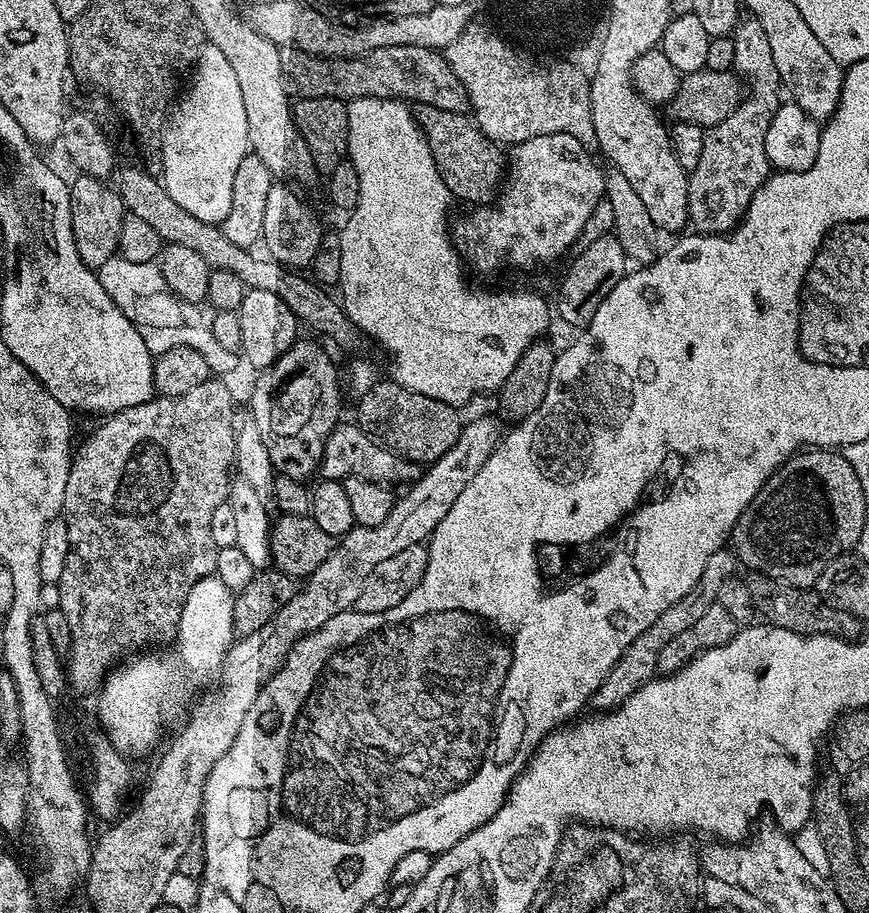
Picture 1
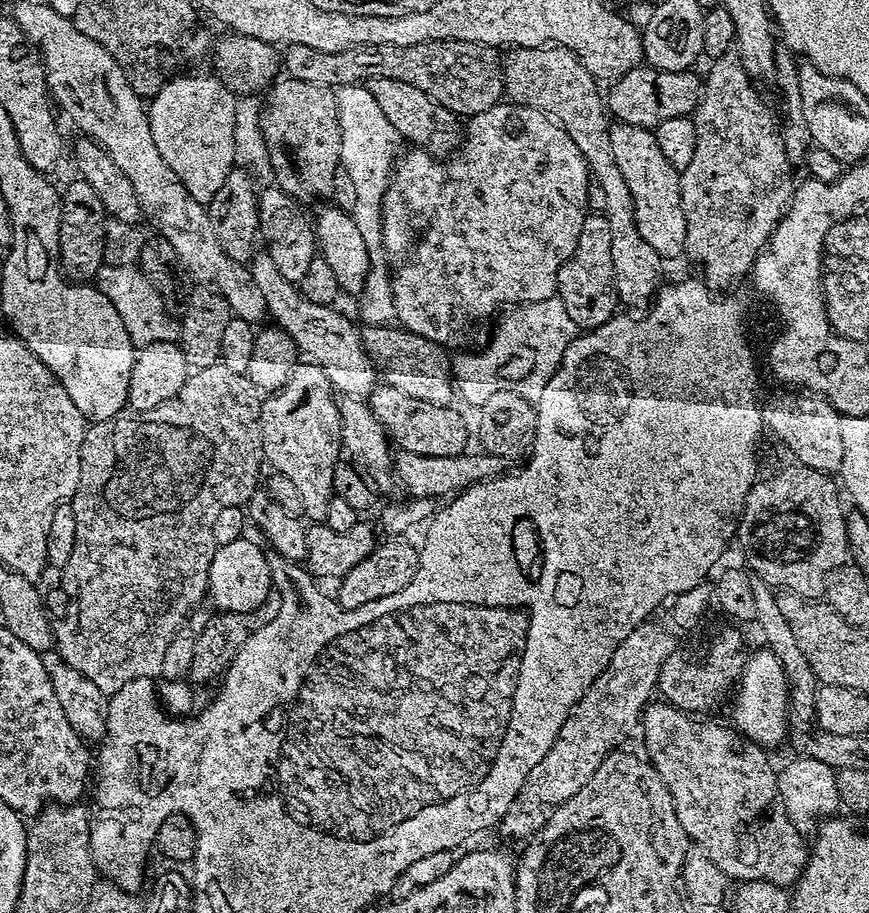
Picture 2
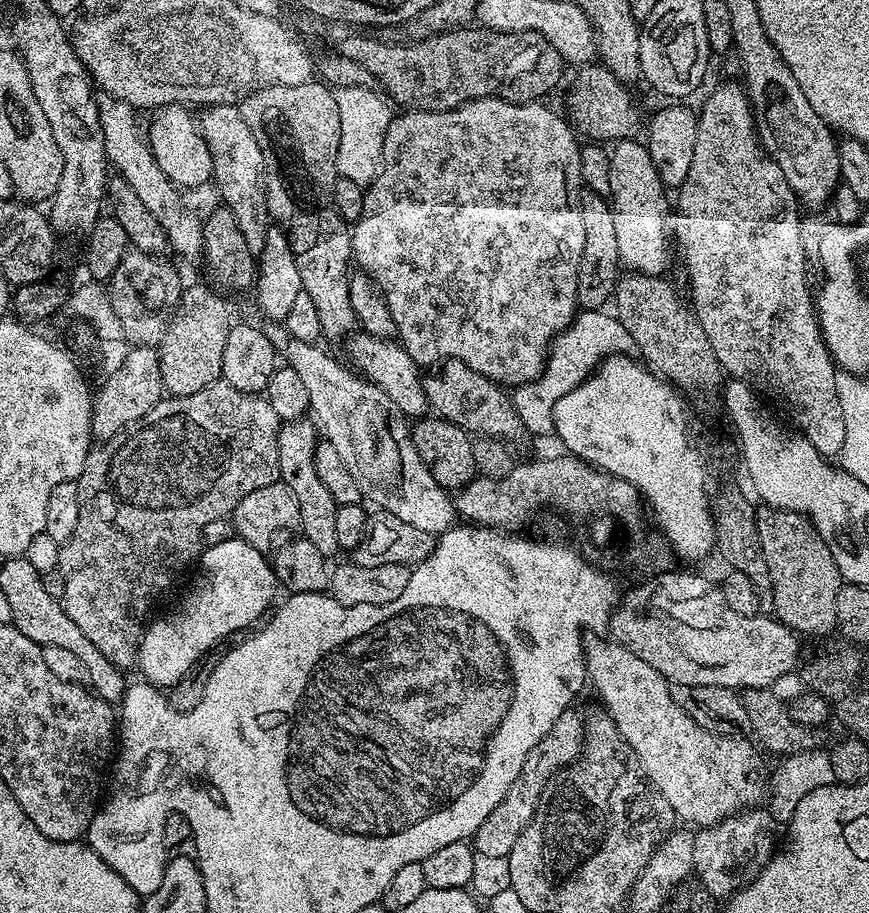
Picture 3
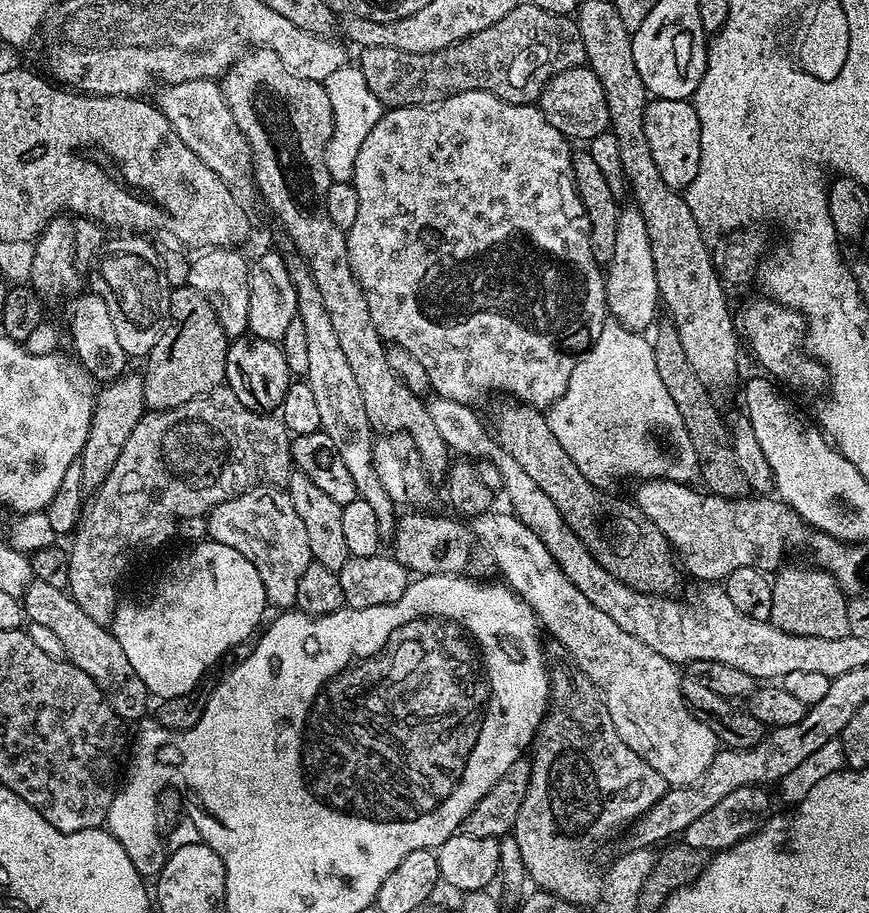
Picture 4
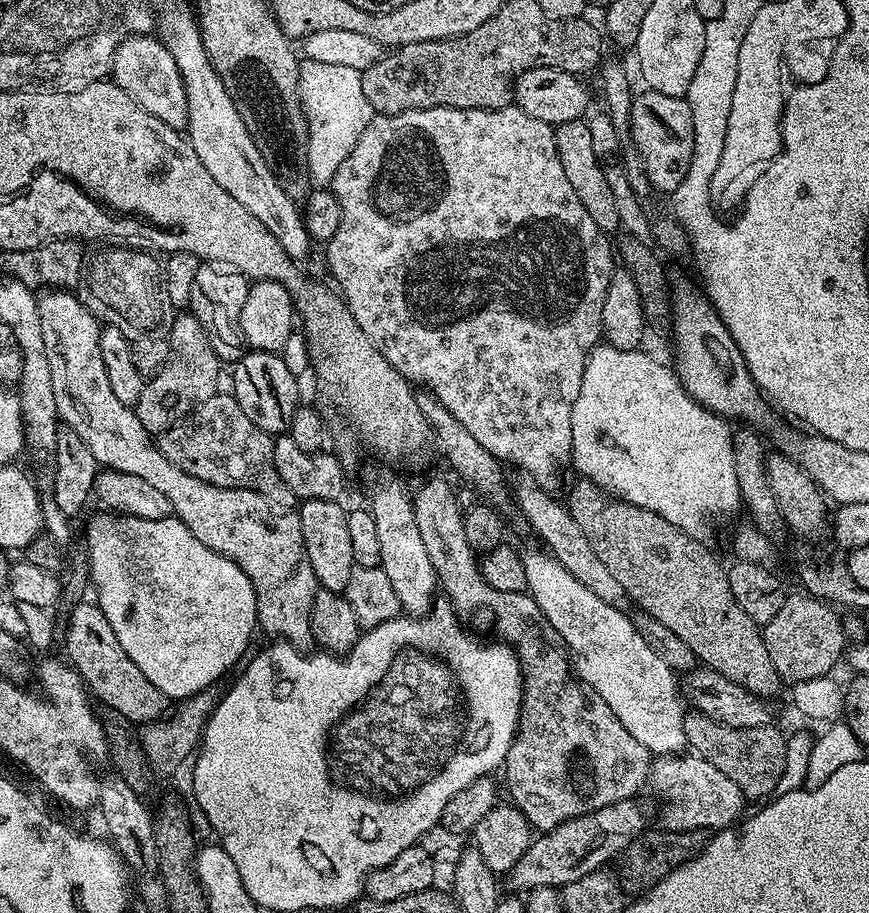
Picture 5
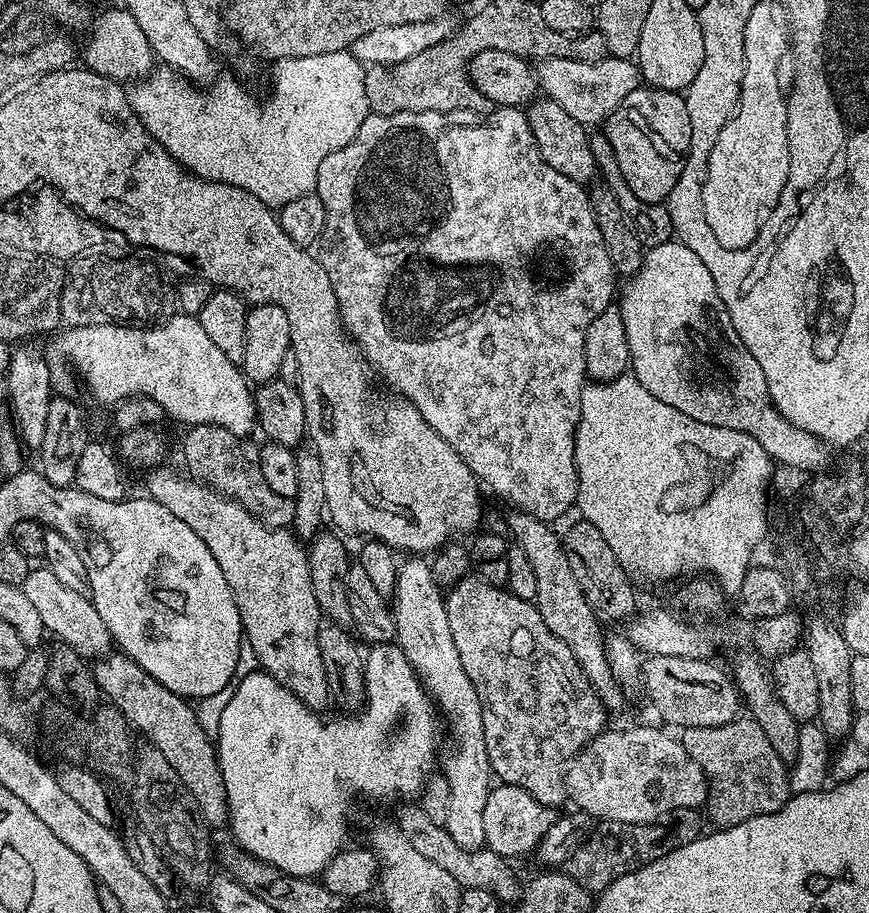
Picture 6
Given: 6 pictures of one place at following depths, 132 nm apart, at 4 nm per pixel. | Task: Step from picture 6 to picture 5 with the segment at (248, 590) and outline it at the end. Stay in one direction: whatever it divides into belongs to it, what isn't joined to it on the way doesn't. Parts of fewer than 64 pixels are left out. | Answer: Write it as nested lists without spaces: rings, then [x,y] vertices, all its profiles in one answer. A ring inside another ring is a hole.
[[[48,290],[45,296],[41,295],[38,300],[38,318],[42,318],[43,341],[46,344],[46,358],[49,359],[51,381],[54,386],[54,399],[57,402],[57,414],[59,419],[63,421],[67,427],[74,430],[74,434],[78,434],[78,438],[82,438],[82,442],[86,442],[86,446],[90,446],[90,454],[94,454],[97,465],[104,468],[113,468],[122,474],[134,474],[137,478],[146,478],[146,482],[150,482],[150,486],[154,486],[154,490],[165,497],[170,498],[170,506],[176,517],[181,520],[190,530],[190,534],[194,534],[194,538],[198,538],[198,542],[202,542],[202,546],[210,546],[210,550],[214,550],[218,554],[222,554],[226,558],[230,558],[239,566],[246,574],[246,578],[250,578],[250,582],[254,586],[254,594],[256,595],[256,622],[261,629],[272,635],[277,641],[285,644],[293,644],[296,648],[307,649],[307,644],[313,643],[312,627],[310,626],[310,616],[312,607],[314,606],[314,598],[318,591],[316,575],[314,574],[314,566],[310,566],[310,554],[306,554],[306,542],[302,538],[302,526],[300,525],[300,517],[295,511],[287,508],[279,508],[278,505],[272,504],[262,494],[258,494],[249,488],[223,488],[222,486],[214,486],[210,482],[202,482],[202,478],[194,478],[194,474],[186,474],[186,470],[182,470],[178,466],[174,466],[174,462],[170,462],[170,458],[166,458],[166,454],[162,454],[162,450],[155,444],[148,444],[150,434],[142,426],[142,422],[138,422],[135,407],[118,402],[118,397],[114,395],[114,390],[110,386],[110,378],[106,374],[106,362],[102,362],[102,350],[100,349],[100,330],[101,321],[97,320],[94,313],[84,305],[79,295],[72,290]]]

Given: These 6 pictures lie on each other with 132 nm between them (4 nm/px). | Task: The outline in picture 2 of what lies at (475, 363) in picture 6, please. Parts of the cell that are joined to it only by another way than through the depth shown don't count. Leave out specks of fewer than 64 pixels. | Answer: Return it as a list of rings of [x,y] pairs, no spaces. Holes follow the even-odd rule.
[[[501,102],[482,114],[471,117],[462,132],[462,143],[458,151],[444,159],[433,158],[427,152],[408,150],[397,159],[392,169],[392,179],[380,206],[380,226],[382,229],[382,248],[387,259],[394,267],[392,277],[392,305],[396,311],[395,319],[400,320],[399,327],[406,332],[426,338],[445,349],[460,348],[468,340],[475,324],[495,317],[503,304],[508,306],[525,306],[537,304],[557,295],[556,279],[562,266],[574,254],[578,246],[578,234],[582,234],[582,222],[588,206],[588,181],[590,173],[588,164],[582,158],[578,146],[570,142],[570,134],[562,130],[559,124],[543,116],[538,110],[522,108],[519,104]],[[416,228],[424,228],[416,236]],[[393,260],[393,261],[392,261]],[[396,263],[396,268],[395,264]],[[497,311],[497,312],[496,312]],[[496,312],[496,313],[495,313]]]

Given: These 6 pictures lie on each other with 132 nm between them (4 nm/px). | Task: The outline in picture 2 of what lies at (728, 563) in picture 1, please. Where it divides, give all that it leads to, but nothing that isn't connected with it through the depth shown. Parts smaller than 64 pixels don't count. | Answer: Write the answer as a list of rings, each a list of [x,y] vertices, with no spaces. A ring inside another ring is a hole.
[[[707,583],[694,586],[671,601],[672,609],[661,620],[656,620],[657,618],[645,620],[624,639],[622,646],[614,650],[614,658],[610,658],[606,670],[602,670],[602,674],[594,678],[594,682],[588,687],[584,697],[570,710],[566,722],[562,722],[562,730],[558,730],[558,738],[554,738],[554,746],[550,746],[546,758],[542,758],[542,762],[538,762],[538,766],[534,766],[534,770],[530,770],[530,774],[522,782],[522,790],[518,790],[514,802],[510,802],[506,814],[500,819],[498,832],[509,836],[512,840],[521,840],[521,842],[535,836],[538,830],[542,830],[542,826],[546,826],[554,810],[562,806],[562,802],[574,798],[574,794],[578,794],[578,790],[582,790],[582,786],[590,782],[594,770],[602,766],[609,752],[617,751],[621,746],[627,745],[624,743],[627,742],[628,735],[635,728],[637,731],[641,727],[644,709],[653,699],[654,689],[658,682],[658,670],[662,662],[670,653],[677,651],[680,639],[699,624],[704,611],[708,608],[708,603],[711,605],[713,600],[713,589]]]

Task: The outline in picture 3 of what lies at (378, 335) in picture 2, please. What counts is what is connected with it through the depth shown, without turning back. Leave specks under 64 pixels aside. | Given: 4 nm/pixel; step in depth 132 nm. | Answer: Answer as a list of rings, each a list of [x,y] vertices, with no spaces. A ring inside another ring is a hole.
[[[461,360],[443,361],[436,371],[440,372],[424,380],[424,392],[428,395],[429,405],[435,415],[454,422],[459,428],[464,428],[477,437],[492,436],[505,442],[513,442],[519,438],[520,432],[525,431],[509,393],[496,381],[466,366],[466,362]]]

